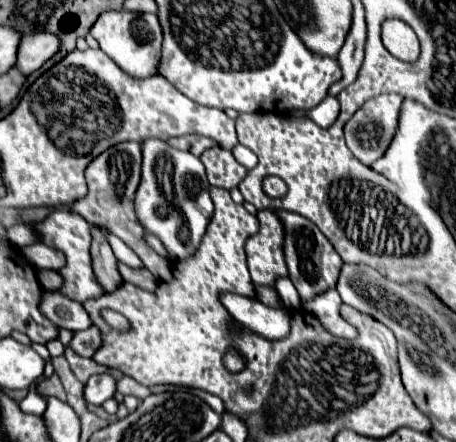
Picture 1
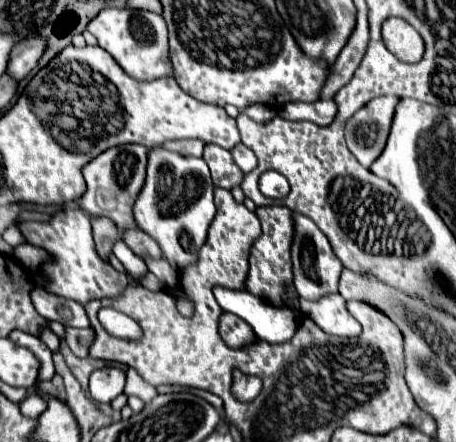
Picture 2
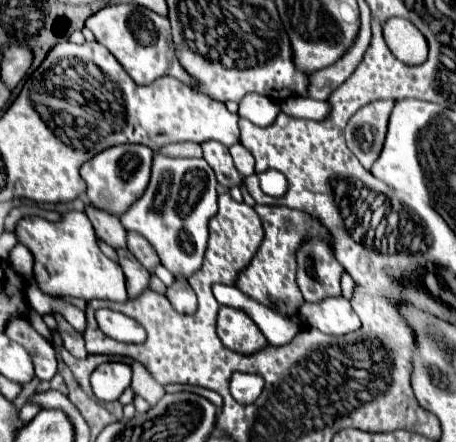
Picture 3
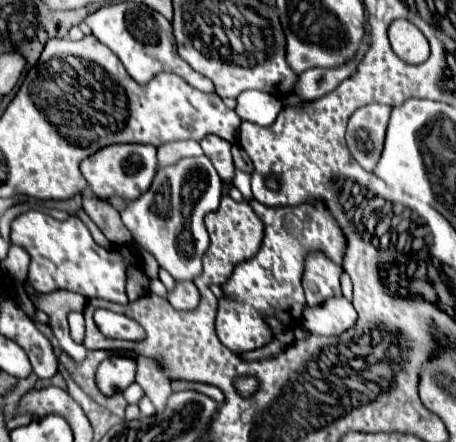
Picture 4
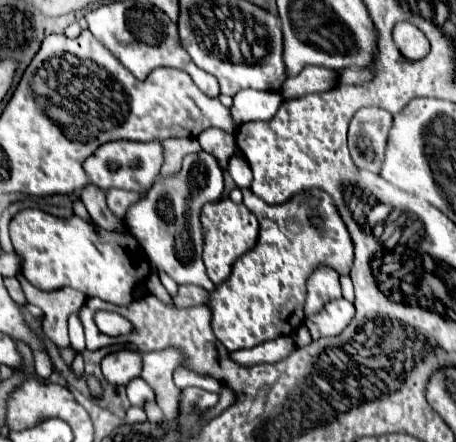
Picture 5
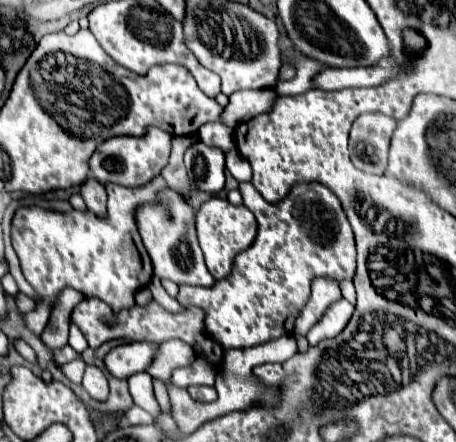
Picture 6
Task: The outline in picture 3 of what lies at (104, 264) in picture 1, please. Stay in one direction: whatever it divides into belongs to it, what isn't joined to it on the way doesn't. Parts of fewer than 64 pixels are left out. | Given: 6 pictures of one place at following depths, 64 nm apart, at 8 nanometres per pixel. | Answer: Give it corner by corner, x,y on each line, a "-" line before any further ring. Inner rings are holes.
86,206
86,214
94,226
94,232
100,240
104,240
112,248
124,248
126,246
126,230
120,224
120,220
108,212
100,212
92,206

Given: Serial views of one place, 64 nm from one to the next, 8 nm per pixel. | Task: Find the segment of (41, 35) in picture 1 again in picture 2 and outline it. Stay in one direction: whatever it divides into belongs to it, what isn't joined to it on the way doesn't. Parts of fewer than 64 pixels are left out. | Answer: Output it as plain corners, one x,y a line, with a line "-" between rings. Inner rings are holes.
32,38
32,40
20,40
10,56
10,64
8,64
8,74
16,80
26,78
32,68
38,64
38,60
42,58
46,48
46,40
44,38

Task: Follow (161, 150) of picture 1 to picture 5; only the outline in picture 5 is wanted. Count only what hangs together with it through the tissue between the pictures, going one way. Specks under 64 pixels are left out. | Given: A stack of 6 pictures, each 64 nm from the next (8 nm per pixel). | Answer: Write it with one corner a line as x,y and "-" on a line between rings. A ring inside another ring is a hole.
204,150
198,154
188,154
176,176
162,176
156,180
154,186
136,204
132,204
124,216
124,224
128,224
128,230
136,236
154,266
164,270
178,285
196,284
206,290
214,290
202,262
204,234
200,212
204,204
220,200
222,186
222,170
218,168
214,156
-
177,256
182,256
182,263

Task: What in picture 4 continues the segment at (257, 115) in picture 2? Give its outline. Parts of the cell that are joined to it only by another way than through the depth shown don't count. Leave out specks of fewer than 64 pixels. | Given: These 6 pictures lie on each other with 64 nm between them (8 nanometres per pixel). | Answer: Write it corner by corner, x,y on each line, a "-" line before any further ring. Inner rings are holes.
248,90
238,96
236,114
248,122
270,126
280,110
282,110
282,102
276,96
268,96
266,92

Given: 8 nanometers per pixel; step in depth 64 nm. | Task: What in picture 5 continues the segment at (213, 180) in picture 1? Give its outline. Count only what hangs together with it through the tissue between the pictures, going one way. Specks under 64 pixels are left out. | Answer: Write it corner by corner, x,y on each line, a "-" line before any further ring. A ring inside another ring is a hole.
208,128
198,136
198,142
200,142
202,150
216,156
222,170
228,168
228,160
234,154
234,148
236,148
236,140
234,140
232,134
222,132
218,128

